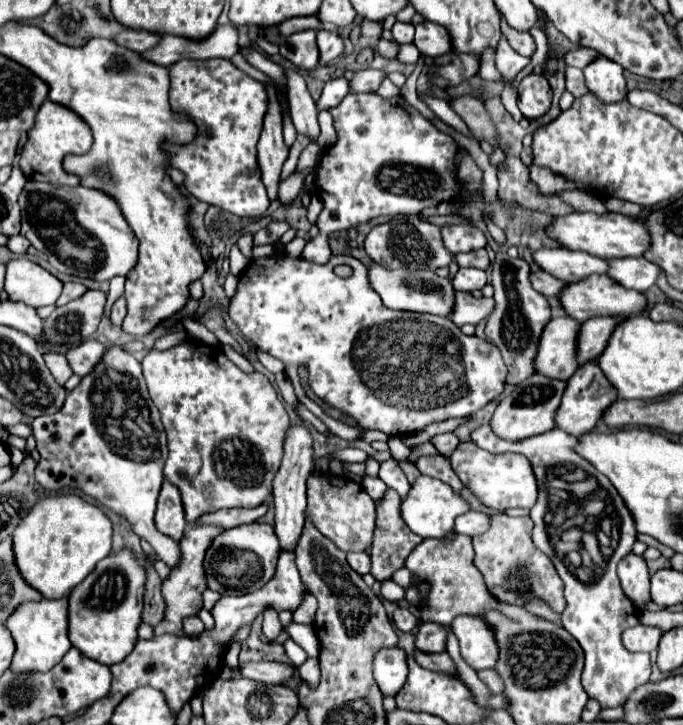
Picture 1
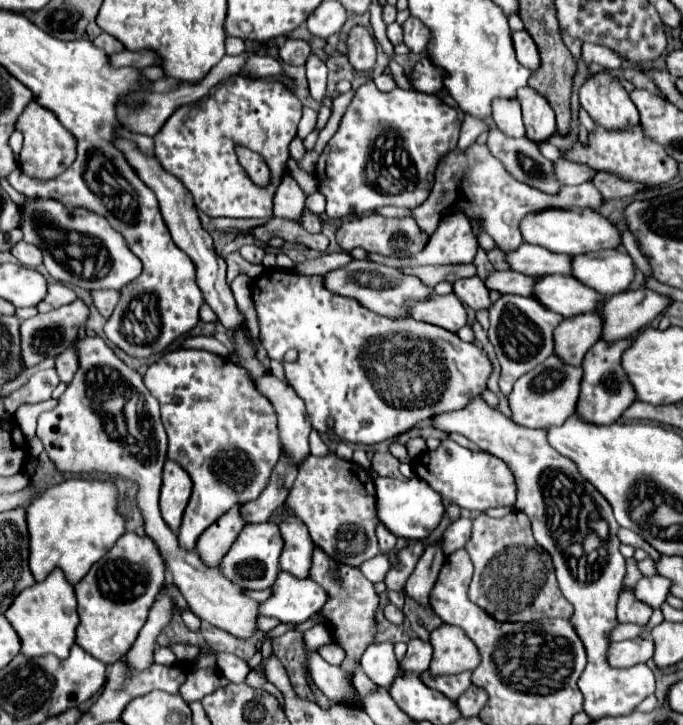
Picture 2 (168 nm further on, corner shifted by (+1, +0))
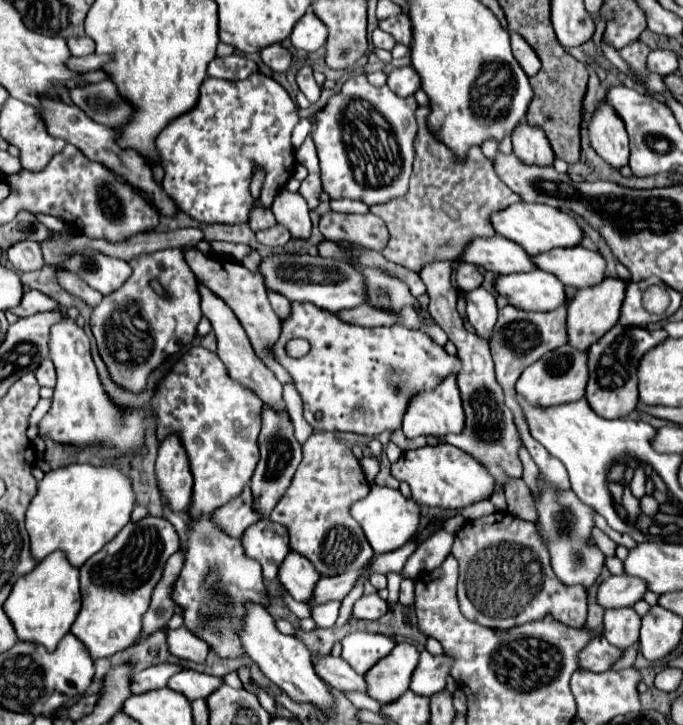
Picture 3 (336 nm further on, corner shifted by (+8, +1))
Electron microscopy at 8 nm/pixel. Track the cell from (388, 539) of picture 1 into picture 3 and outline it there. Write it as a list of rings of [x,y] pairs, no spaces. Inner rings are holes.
[[[409,579],[401,581],[401,589],[399,589],[399,601],[401,601],[405,607],[413,605],[413,581],[409,581]]]

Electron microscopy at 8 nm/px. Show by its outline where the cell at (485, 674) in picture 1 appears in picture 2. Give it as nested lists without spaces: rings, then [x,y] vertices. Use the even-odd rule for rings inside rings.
[[[428,672],[422,674],[422,682],[432,688],[442,692],[446,698],[450,698],[454,702],[454,698],[458,698],[462,692],[466,692],[470,688],[470,672],[462,672],[462,674],[454,674],[454,676],[430,676]]]

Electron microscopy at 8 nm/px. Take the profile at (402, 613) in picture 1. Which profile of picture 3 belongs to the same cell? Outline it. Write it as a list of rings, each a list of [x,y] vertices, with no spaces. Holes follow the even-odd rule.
[[[375,593],[375,595],[363,595],[361,599],[355,601],[353,605],[353,617],[357,619],[379,619],[381,615],[385,615],[389,611],[387,603]]]

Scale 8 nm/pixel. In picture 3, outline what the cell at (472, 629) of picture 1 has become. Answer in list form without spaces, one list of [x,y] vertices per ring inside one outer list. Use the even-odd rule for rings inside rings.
[[[427,649],[421,651],[421,659],[411,677],[411,689],[419,695],[431,697],[433,693],[445,687],[447,677],[451,675],[451,659],[447,653],[431,655]]]

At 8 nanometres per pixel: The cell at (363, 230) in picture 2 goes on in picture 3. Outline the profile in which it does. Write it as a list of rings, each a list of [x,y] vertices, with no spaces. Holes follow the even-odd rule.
[[[325,213],[321,215],[321,233],[325,235],[325,239],[349,241],[373,251],[383,251],[389,239],[385,223],[371,213]]]

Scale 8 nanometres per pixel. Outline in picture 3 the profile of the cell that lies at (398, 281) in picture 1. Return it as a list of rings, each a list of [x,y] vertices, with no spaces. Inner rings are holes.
[[[275,253],[265,257],[259,273],[265,275],[265,285],[289,301],[309,301],[321,309],[343,311],[367,303],[367,283],[363,283],[363,273],[353,265],[337,259],[311,257],[311,255],[293,255],[293,253]]]

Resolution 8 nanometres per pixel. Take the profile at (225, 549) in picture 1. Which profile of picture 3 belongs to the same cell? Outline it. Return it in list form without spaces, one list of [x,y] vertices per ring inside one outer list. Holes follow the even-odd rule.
[[[261,519],[243,533],[241,541],[245,555],[261,563],[263,579],[273,581],[277,577],[279,563],[289,551],[287,529],[269,519]]]

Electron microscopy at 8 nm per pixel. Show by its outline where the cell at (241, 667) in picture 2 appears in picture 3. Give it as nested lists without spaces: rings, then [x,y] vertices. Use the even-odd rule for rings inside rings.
[[[185,627],[169,631],[169,649],[173,655],[195,661],[195,663],[205,663],[207,653],[209,653],[207,643],[203,643],[203,639],[191,635],[191,631],[187,631]]]

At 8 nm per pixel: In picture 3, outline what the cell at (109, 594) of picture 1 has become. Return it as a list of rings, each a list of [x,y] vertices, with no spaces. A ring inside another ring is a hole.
[[[147,515],[139,523],[127,523],[103,551],[95,553],[81,571],[81,611],[71,633],[87,647],[91,659],[105,659],[129,649],[141,635],[141,617],[149,607],[151,593],[163,565],[179,549],[175,527],[163,517]]]

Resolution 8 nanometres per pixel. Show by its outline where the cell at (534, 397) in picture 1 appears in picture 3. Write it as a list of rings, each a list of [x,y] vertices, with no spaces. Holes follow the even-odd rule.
[[[563,345],[559,349],[545,353],[535,365],[529,365],[521,373],[515,389],[517,389],[517,395],[521,395],[527,403],[531,403],[535,407],[555,407],[555,405],[583,399],[587,379],[589,379],[589,375],[587,375],[587,351],[579,351],[575,347]]]

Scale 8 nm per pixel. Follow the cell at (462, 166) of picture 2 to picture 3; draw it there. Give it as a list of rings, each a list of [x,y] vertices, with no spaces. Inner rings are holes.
[[[423,95],[423,105],[419,105],[419,111],[415,113],[419,133],[415,139],[417,155],[413,163],[409,193],[401,199],[371,207],[371,213],[381,217],[391,233],[389,245],[383,255],[389,261],[413,271],[419,271],[429,261],[459,259],[473,239],[487,239],[497,235],[491,227],[491,215],[521,201],[519,195],[515,195],[497,177],[491,161],[483,155],[481,147],[471,147],[465,159],[459,159],[455,151],[439,141],[435,133],[431,133],[431,129],[427,127],[429,113],[429,99],[427,95]],[[451,213],[455,213],[453,219]]]

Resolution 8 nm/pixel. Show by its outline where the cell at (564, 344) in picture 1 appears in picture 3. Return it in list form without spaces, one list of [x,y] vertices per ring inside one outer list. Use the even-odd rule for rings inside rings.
[[[605,277],[603,283],[587,289],[577,289],[567,307],[567,343],[581,351],[589,349],[603,333],[607,333],[619,319],[619,309],[625,295],[625,281],[619,277]]]

